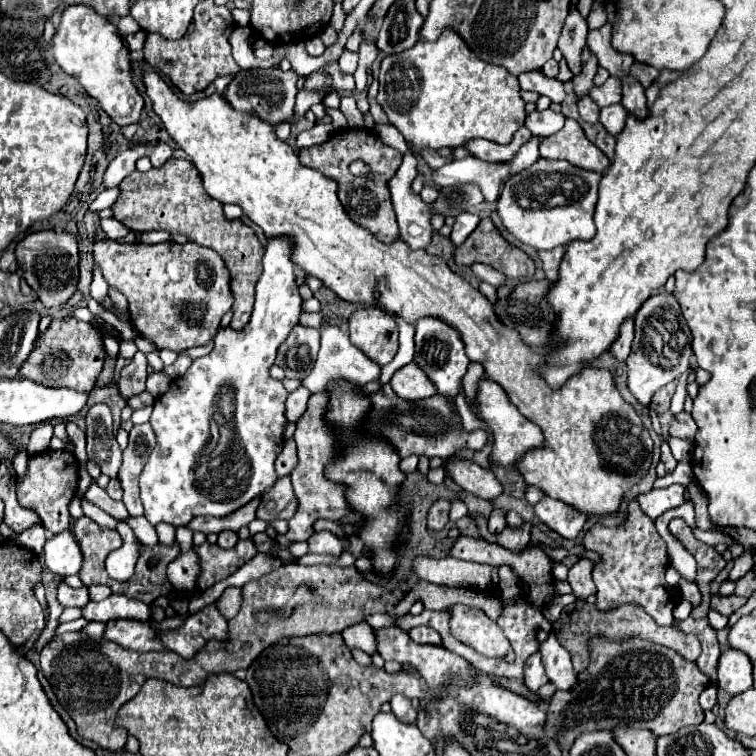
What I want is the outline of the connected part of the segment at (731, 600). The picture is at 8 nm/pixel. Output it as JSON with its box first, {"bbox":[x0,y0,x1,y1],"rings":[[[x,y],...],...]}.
{"bbox":[710,594,746,616],"rings":[[[714,594],[712,596],[712,602],[710,602],[710,608],[724,614],[724,616],[730,616],[734,610],[738,610],[740,606],[746,604],[746,598],[740,598],[740,596],[718,596]]]}

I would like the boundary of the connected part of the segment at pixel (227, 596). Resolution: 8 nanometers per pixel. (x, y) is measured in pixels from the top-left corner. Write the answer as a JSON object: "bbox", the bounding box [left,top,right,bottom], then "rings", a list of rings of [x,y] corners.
{"bbox":[216,588,242,620],"rings":[[[226,588],[224,594],[216,600],[216,608],[220,610],[220,614],[228,620],[234,618],[234,614],[238,614],[242,606],[242,588]]]}

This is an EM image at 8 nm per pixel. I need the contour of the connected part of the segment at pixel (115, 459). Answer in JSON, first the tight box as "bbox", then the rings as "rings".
{"bbox":[86,404,122,478],"rings":[[[106,404],[90,406],[86,414],[86,442],[88,460],[92,460],[102,474],[116,478],[122,464],[122,450],[112,432],[112,414]]]}

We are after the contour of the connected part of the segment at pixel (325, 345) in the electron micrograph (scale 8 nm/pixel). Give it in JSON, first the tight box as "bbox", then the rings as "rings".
{"bbox":[302,326,382,392],"rings":[[[324,326],[322,328],[322,346],[320,346],[316,364],[314,364],[312,372],[308,374],[308,378],[302,380],[302,384],[310,392],[324,392],[326,386],[328,386],[328,382],[332,382],[332,380],[348,380],[352,384],[364,386],[364,384],[380,378],[380,368],[382,366],[376,366],[376,362],[372,362],[370,358],[366,358],[366,354],[362,354],[362,350],[358,350],[348,340],[346,332],[342,332],[338,326]]]}

